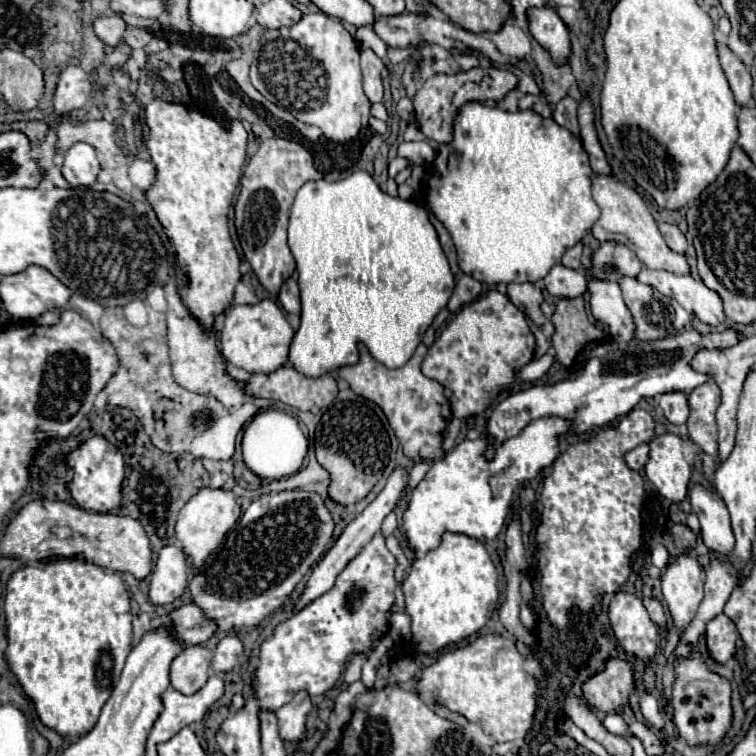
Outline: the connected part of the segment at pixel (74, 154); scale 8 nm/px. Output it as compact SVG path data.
M76 143L64 153L62 175L72 187L92 187L100 173L96 149L88 143Z

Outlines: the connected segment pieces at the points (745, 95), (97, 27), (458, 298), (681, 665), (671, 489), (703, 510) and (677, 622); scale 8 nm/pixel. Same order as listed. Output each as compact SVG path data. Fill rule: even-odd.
M716 41L718 47L718 57L720 57L720 65L726 73L726 79L730 83L730 89L736 97L738 105L748 105L752 101L752 77L750 77L750 69L728 49L728 45L724 41Z
M120 15L98 17L92 23L92 27L94 27L94 33L98 35L98 39L102 39L110 47L116 47L122 41L122 35L126 31L126 23L124 23L124 19Z
M462 275L458 281L456 281L456 289L448 301L448 311L456 313L460 307L476 301L482 293L482 285L478 281L474 281L474 277L470 275Z
M698 647L676 663L676 679L672 683L672 721L678 735L688 745L716 745L724 739L732 725L732 687L730 681L712 673Z
M666 433L650 441L650 461L646 465L646 477L656 491L668 501L680 503L688 495L690 465L682 453L682 439Z
M694 485L690 491L690 503L692 511L700 519L704 545L720 555L730 555L734 551L736 539L730 527L730 515L724 501L710 489Z
M692 555L676 557L662 575L662 593L672 615L676 633L680 635L694 619L704 597L702 567Z

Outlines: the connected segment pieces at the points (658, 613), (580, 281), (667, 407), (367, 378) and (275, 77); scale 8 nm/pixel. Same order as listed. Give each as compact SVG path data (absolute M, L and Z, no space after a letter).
M652 597L644 599L644 605L646 605L646 609L648 609L648 613L650 613L652 621L654 621L654 623L658 623L658 625L660 625L660 629L664 631L666 615L664 615L664 609L662 609L662 605L660 605L656 599L652 599Z
M556 265L554 269L550 269L550 273L544 277L544 283L550 295L568 297L568 299L580 297L588 289L588 281L584 273L576 269L568 269L564 265Z
M672 391L672 393L662 393L658 405L664 409L666 419L674 425L678 423L686 423L688 419L688 401L686 395L680 391Z
M420 343L414 357L404 367L392 369L392 371L388 367L384 367L382 363L374 361L370 357L370 353L366 353L366 351L360 355L358 363L344 365L338 369L338 375L350 383L354 393L374 401L386 413L390 427L398 433L404 455L414 461L442 457L440 439L442 439L442 431L446 429L446 425L452 417L450 403L444 397L444 387L438 381L428 379L420 371L420 365L426 357L426 351L428 351L426 345Z
M308 13L292 27L280 27L264 33L260 39L258 63L254 69L250 69L250 81L276 107L292 113L302 123L320 127L322 133L332 141L350 141L360 133L360 129L368 127L370 101L362 91L360 47L356 39L342 27L340 19L326 13Z

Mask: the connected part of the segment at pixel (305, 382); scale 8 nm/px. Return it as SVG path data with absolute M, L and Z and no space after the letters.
M284 365L272 373L256 373L252 375L252 379L246 383L246 391L258 397L266 397L266 399L276 399L282 401L286 405L292 405L300 411L310 411L314 405L316 407L328 407L334 397L338 395L338 387L336 387L336 379L326 373L320 377L306 377L302 373L298 373L294 367Z

